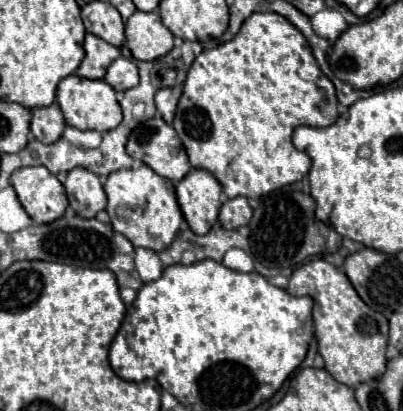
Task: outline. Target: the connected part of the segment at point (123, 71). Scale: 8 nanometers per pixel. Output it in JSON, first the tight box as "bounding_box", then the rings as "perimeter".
{"bounding_box":[104,57,138,91],"perimeter":[[[118,57],[108,67],[108,73],[106,73],[104,81],[110,83],[116,91],[132,89],[132,87],[138,85],[138,67],[136,67],[136,63],[132,59]]]}

